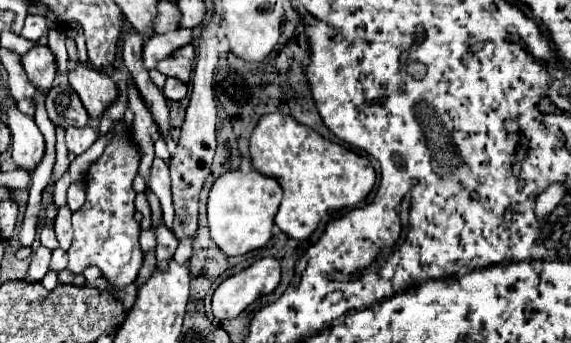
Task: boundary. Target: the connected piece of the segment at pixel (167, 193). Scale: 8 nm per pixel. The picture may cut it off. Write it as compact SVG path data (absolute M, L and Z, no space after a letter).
M155 157L151 167L151 179L149 179L151 191L159 197L163 207L163 221L171 229L173 225L173 201L171 201L171 181L169 181L169 165L167 161Z

